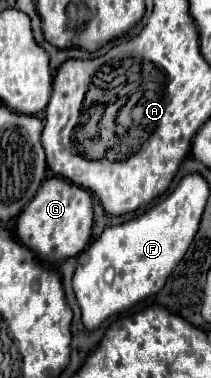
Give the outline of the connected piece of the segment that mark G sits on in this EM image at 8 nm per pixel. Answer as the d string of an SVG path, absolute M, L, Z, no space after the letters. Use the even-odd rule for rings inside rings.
M51 176L43 182L43 188L35 194L35 200L17 218L17 238L31 248L37 258L47 262L59 262L77 256L91 240L93 226L93 196L87 188L73 184L65 178Z

